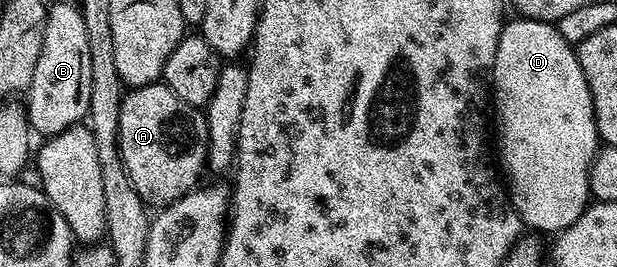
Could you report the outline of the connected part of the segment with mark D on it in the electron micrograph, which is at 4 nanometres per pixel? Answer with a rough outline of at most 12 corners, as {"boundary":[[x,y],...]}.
{"boundary":[[558,25],[503,27],[497,162],[524,227],[586,212],[601,145]]}

